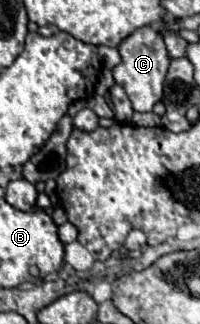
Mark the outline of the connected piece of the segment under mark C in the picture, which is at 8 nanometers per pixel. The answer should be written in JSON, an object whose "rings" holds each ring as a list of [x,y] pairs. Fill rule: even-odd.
{"rings":[[[152,26],[138,28],[134,34],[130,34],[120,42],[118,52],[122,56],[122,62],[112,70],[116,84],[126,90],[136,112],[152,112],[152,106],[162,98],[164,76],[170,64],[170,56],[166,52],[162,36]]]}

